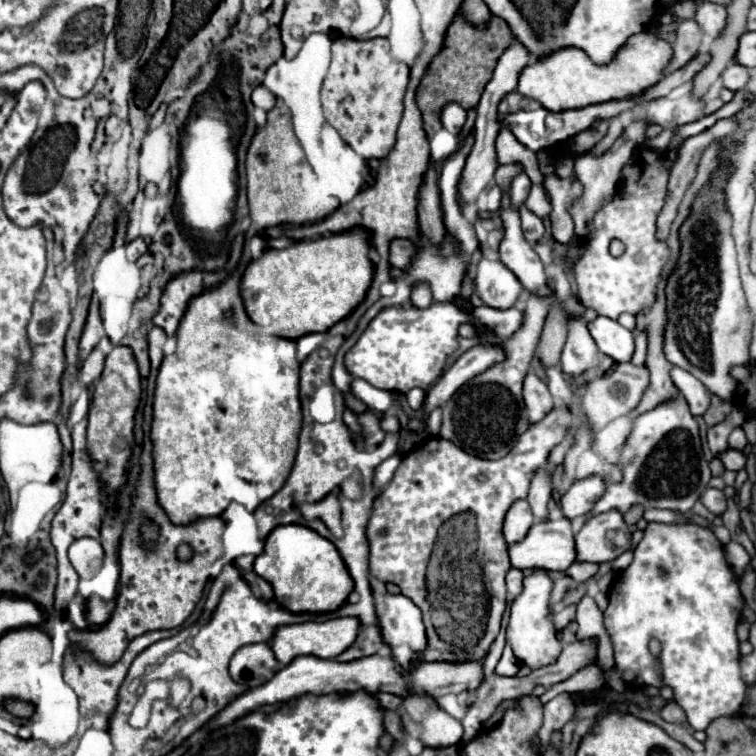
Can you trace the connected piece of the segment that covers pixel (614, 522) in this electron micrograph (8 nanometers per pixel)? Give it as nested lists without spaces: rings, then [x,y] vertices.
[[[619,510],[587,518],[575,536],[579,562],[607,562],[631,548],[631,530]]]

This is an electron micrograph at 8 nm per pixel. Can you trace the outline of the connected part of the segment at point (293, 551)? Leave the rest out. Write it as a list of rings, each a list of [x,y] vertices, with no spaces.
[[[301,524],[277,526],[267,536],[263,554],[255,558],[255,572],[273,584],[275,598],[289,612],[319,614],[337,610],[353,590],[353,578],[333,542]]]

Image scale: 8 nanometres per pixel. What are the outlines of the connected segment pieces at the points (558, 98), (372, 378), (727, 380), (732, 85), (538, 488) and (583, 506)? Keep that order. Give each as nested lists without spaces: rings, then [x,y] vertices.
[[[649,32],[631,36],[627,44],[617,52],[615,60],[605,66],[593,64],[583,50],[563,48],[527,66],[519,76],[517,92],[525,98],[537,100],[543,108],[553,112],[583,108],[617,98],[633,98],[633,94],[641,94],[641,90],[655,86],[665,76],[665,66],[669,66],[669,58],[673,58],[671,44],[655,38]]]
[[[411,304],[393,306],[381,310],[367,330],[361,334],[357,344],[345,354],[345,366],[355,378],[363,378],[375,388],[395,390],[407,394],[411,388],[427,390],[437,382],[445,360],[457,350],[457,328],[463,322],[473,322],[477,328],[487,326],[501,340],[511,338],[523,324],[523,312],[517,308],[497,310],[489,306],[475,308],[473,312],[463,312],[455,304],[431,304],[425,310],[419,310]]]
[[[725,164],[713,176],[713,186],[701,190],[687,222],[681,226],[681,256],[675,272],[667,282],[667,312],[665,358],[699,378],[707,390],[725,402],[731,402],[737,392],[737,380],[731,376],[735,366],[749,364],[751,342],[751,312],[745,304],[745,294],[739,280],[735,242],[729,236],[729,214],[719,200],[719,184]]]
[[[731,64],[725,68],[723,72],[723,86],[737,92],[741,88],[745,88],[745,84],[749,82],[749,68],[741,66],[741,64]]]
[[[537,470],[531,488],[529,488],[529,496],[527,502],[531,504],[533,516],[537,522],[547,522],[549,520],[549,510],[547,510],[547,502],[551,498],[553,486],[551,486],[551,478],[545,474],[545,470]]]
[[[587,476],[583,480],[573,482],[573,486],[561,498],[563,514],[573,520],[579,514],[585,516],[595,506],[595,502],[605,492],[605,478],[603,476]]]

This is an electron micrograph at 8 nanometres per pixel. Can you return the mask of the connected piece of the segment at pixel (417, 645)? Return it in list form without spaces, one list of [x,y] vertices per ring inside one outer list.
[[[397,594],[385,596],[387,612],[381,616],[379,628],[383,634],[383,640],[389,648],[407,644],[415,652],[425,650],[425,626],[421,618],[421,610],[415,606],[413,600]]]

